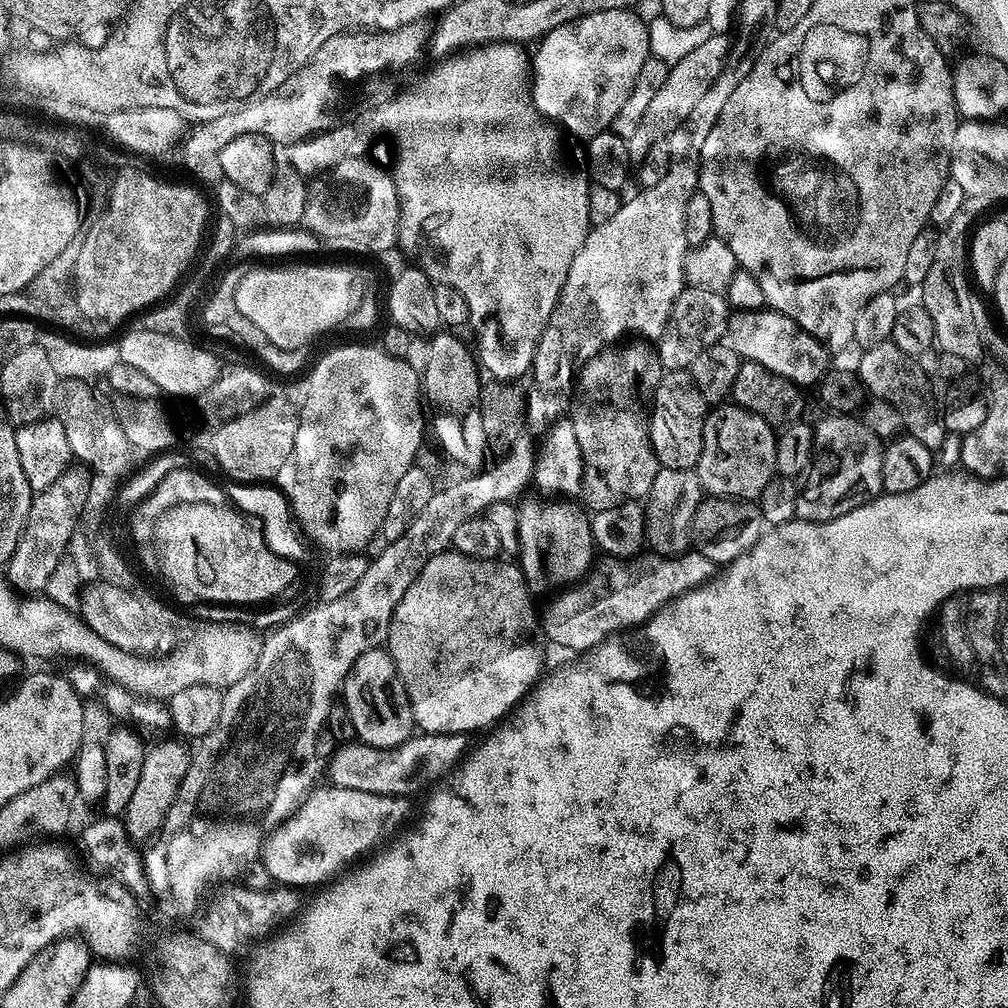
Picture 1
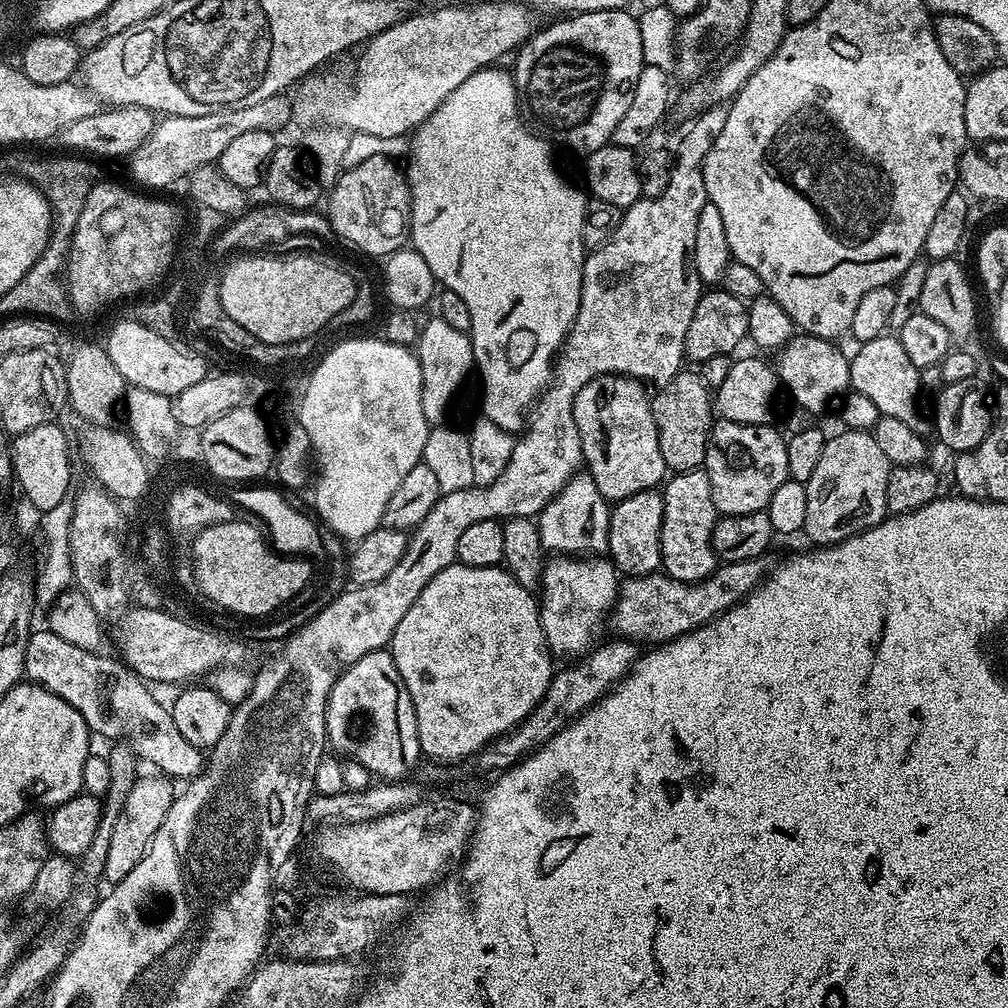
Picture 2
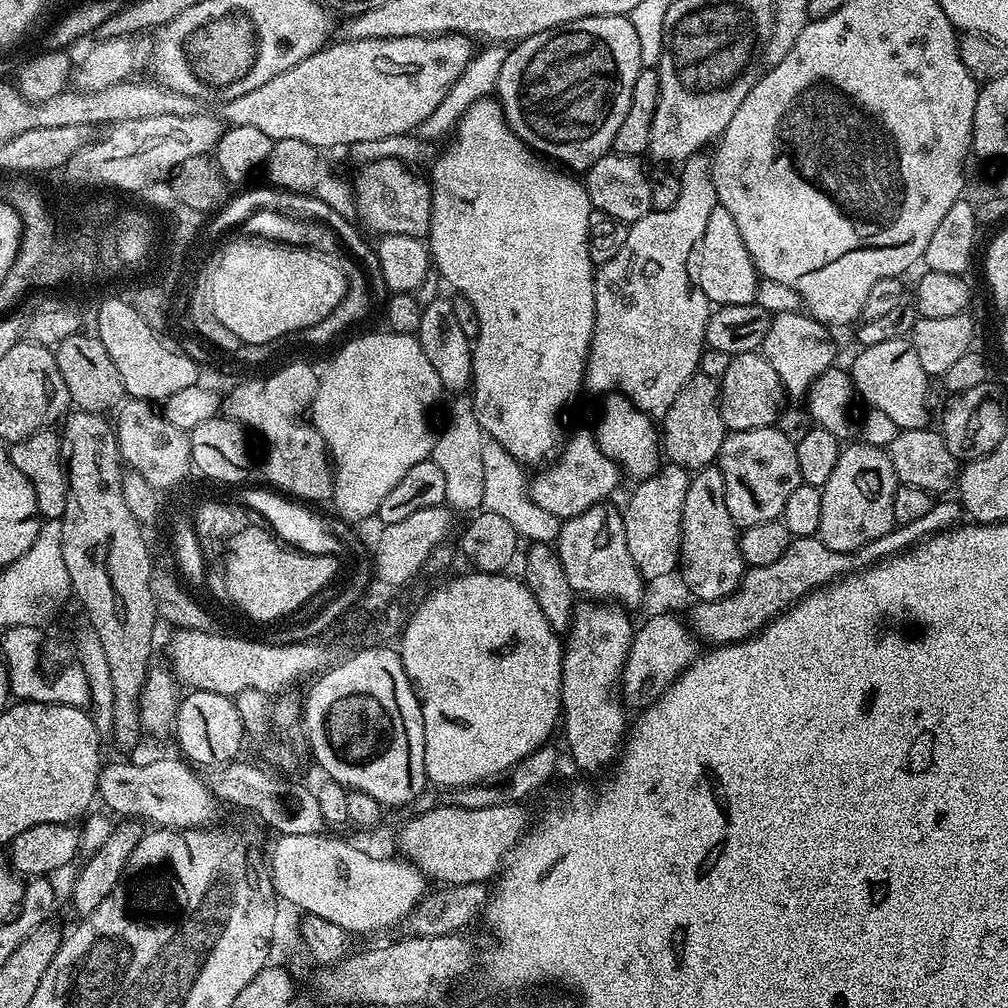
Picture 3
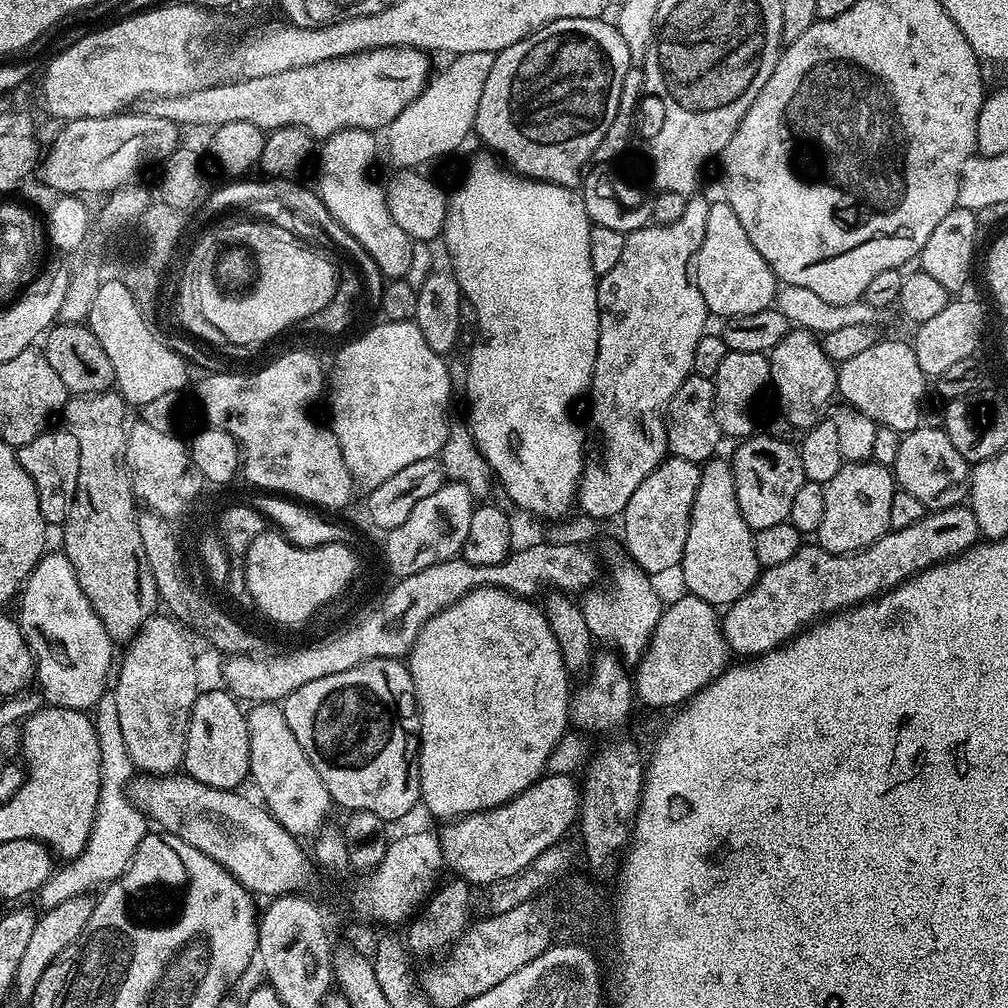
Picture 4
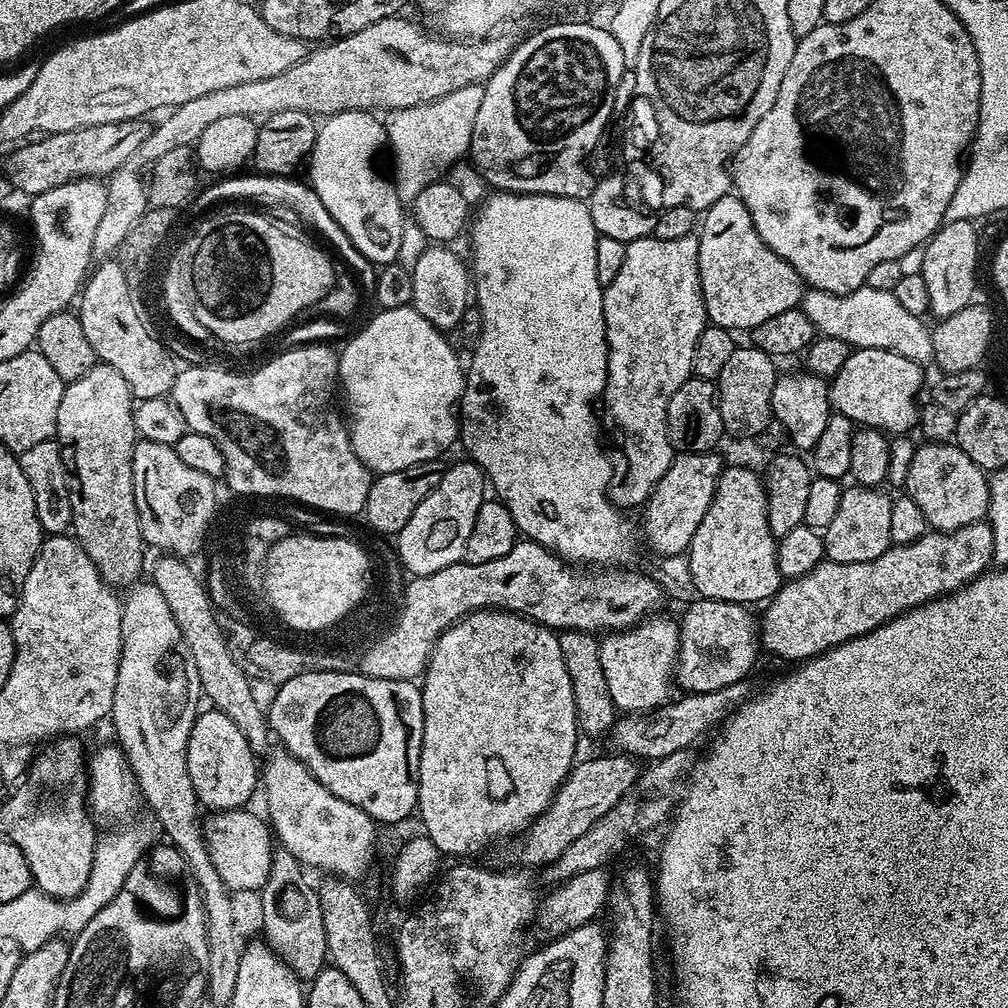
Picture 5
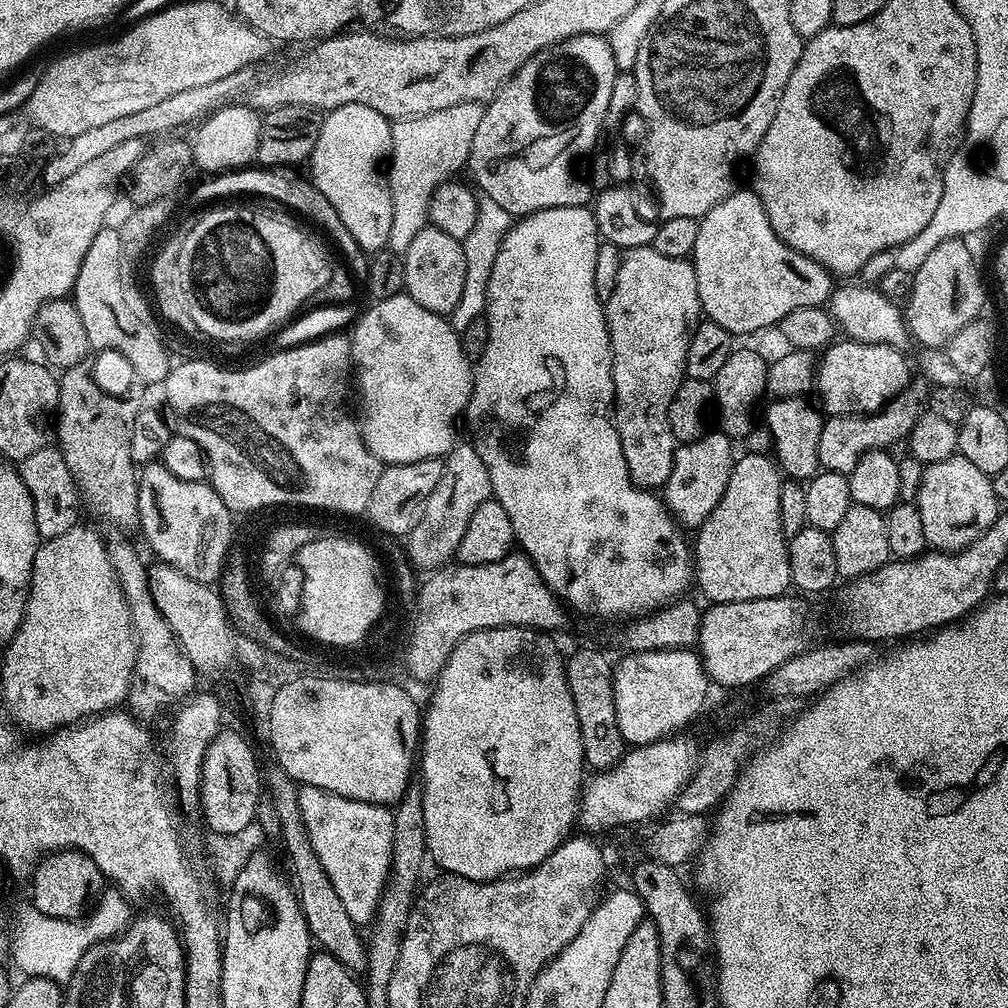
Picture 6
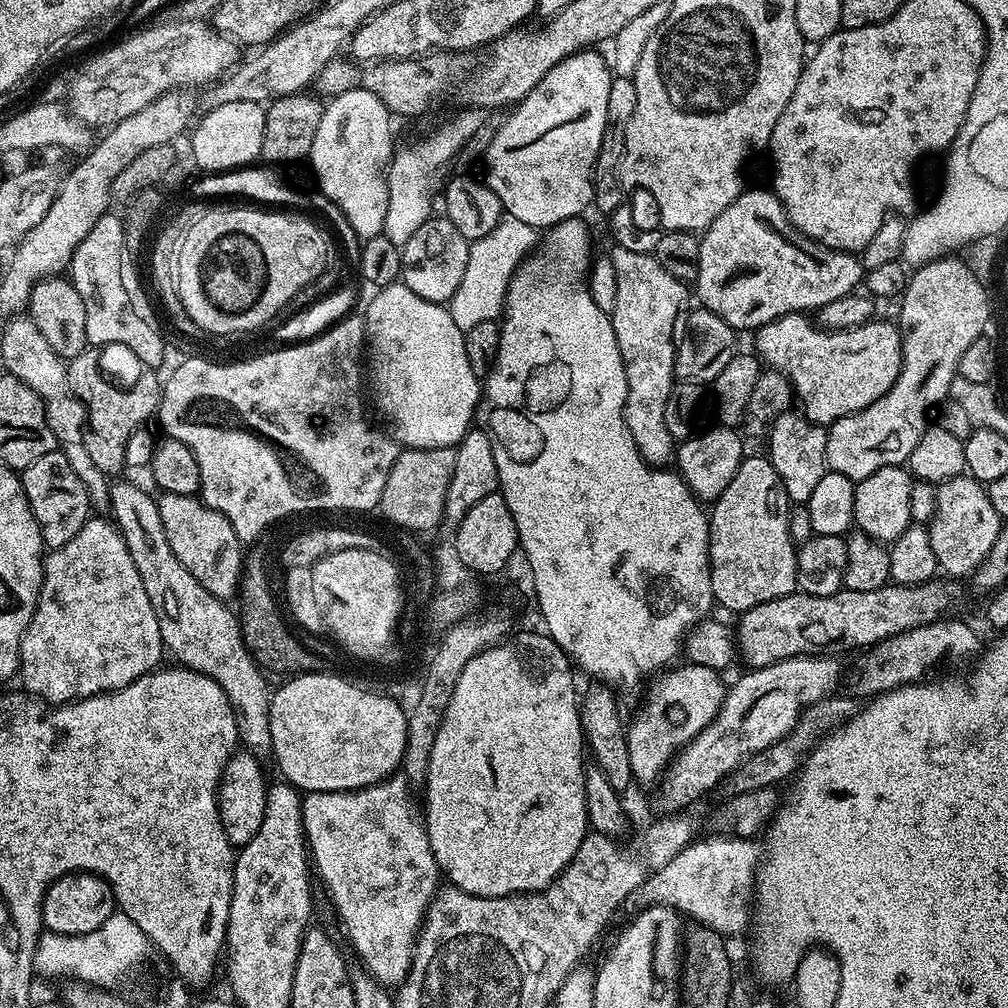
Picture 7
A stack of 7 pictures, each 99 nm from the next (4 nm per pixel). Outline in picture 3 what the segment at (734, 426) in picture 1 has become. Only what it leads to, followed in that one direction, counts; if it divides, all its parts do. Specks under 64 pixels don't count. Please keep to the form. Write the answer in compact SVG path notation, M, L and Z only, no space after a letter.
M773 426L771 428L759 428L758 430L742 430L741 432L729 431L724 437L724 441L720 447L718 467L724 479L726 510L730 510L730 518L736 523L737 529L743 530L750 526L758 526L758 522L770 522L771 520L781 519L784 514L784 507L786 506L786 498L790 498L790 494L794 494L794 490L802 483L800 471L798 470L798 454L796 453L796 445L793 437L788 437L786 433L779 432L778 429L779 427Z

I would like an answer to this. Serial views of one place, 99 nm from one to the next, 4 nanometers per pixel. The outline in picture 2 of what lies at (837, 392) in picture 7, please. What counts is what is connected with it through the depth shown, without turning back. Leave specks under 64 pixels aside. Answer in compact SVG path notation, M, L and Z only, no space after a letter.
M885 334L859 345L855 350L857 352L850 356L851 391L866 394L866 398L870 398L874 406L878 406L881 416L898 418L919 436L931 437L934 432L933 421L929 413L927 416L920 409L920 369L914 366L914 362L910 362L906 350L902 350L900 339L895 335Z

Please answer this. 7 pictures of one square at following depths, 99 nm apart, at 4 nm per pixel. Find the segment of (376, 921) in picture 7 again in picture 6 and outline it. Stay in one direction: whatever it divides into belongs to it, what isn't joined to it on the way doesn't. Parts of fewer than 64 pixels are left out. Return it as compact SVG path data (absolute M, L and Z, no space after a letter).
M309 784L299 789L298 806L310 834L310 846L314 846L322 870L326 870L338 898L342 898L346 914L350 914L356 925L367 925L376 914L388 871L392 868L393 809L383 804L351 800Z

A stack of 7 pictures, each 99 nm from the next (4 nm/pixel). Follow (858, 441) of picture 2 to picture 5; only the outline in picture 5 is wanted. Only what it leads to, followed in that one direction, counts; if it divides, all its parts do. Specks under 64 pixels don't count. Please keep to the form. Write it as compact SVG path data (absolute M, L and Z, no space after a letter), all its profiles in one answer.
M851 486L845 487L840 493L838 512L830 521L830 526L823 529L824 554L827 559L834 562L870 562L870 558L878 558L878 554L886 554L886 550L892 547L890 538L890 506L893 502L891 495L880 492L876 486Z

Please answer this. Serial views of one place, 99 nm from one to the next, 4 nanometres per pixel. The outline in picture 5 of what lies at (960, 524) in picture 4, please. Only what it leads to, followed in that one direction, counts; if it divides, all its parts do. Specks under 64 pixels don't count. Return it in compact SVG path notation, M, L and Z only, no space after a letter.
M979 520L953 532L930 530L916 542L893 544L886 550L886 554L878 554L878 558L870 558L870 562L834 562L825 558L795 580L784 580L772 599L763 605L764 624L762 620L762 627L758 632L759 647L763 651L765 648L772 656L781 656L784 660L792 660L791 662L803 662L827 648L865 636L887 620L901 616L903 612L964 588L989 569L993 546L992 528L984 520Z

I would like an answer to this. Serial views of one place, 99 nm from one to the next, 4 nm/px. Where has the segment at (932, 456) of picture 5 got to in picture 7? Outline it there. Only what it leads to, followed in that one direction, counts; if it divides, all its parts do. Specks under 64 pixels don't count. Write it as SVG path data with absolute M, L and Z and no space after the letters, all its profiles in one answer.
M967 474L950 478L936 489L936 514L932 517L932 523L927 525L930 534L930 546L934 546L936 562L941 573L952 578L971 577L984 564L984 559L994 546L1002 527L1002 518L994 506L990 506L990 498L985 485L981 484Z

